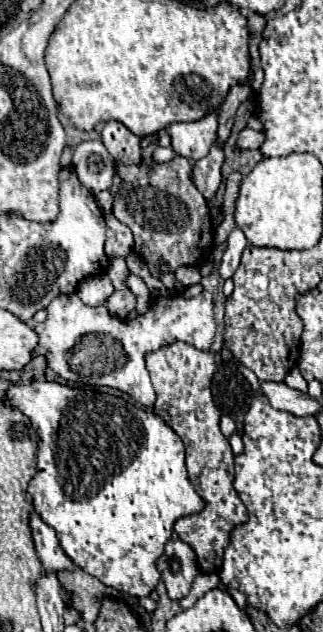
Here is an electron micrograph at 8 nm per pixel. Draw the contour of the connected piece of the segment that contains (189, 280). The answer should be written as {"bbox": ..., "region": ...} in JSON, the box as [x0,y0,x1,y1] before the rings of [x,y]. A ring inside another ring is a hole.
{"bbox":[175,266,202,287],"region":[[[181,266],[179,269],[175,271],[175,276],[177,280],[184,286],[189,287],[190,285],[198,284],[201,281],[202,276],[198,272],[198,269],[196,270],[196,275],[191,275],[191,269],[187,271],[188,269],[186,266]]]}

